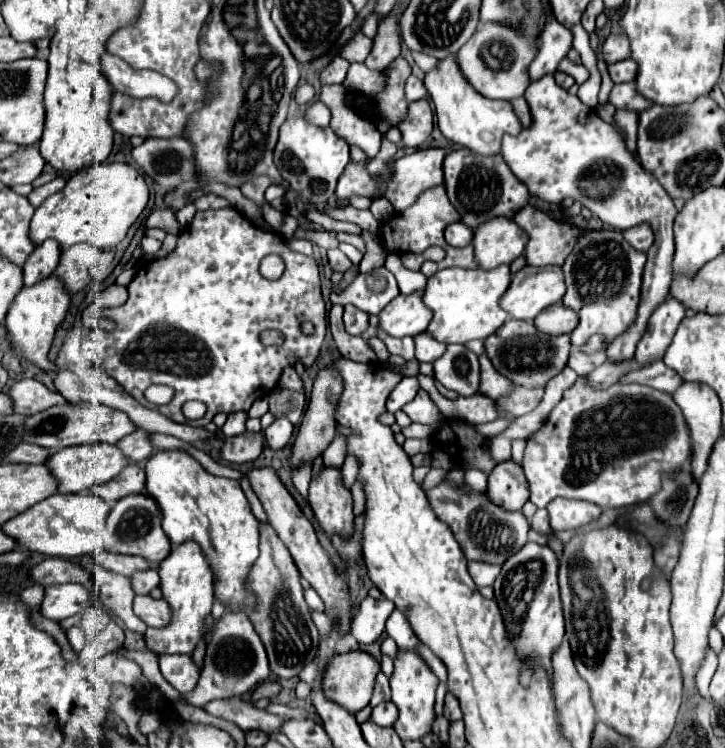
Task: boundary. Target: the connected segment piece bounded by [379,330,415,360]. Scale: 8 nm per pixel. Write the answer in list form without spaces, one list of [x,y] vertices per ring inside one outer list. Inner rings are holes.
[[[379,330],[379,338],[387,344],[389,354],[401,356],[401,358],[405,358],[405,360],[413,360],[413,358],[415,358],[413,338],[385,338],[385,334],[381,334],[381,330]]]

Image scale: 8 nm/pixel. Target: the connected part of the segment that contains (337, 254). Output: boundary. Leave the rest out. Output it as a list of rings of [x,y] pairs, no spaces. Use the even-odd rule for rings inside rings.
[[[337,248],[337,250],[329,250],[327,256],[329,256],[329,266],[331,266],[333,272],[345,274],[345,272],[351,268],[351,260],[349,260],[339,248]]]

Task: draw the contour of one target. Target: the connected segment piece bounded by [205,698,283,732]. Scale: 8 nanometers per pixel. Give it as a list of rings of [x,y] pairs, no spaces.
[[[225,698],[225,700],[211,700],[205,708],[211,716],[217,716],[221,720],[237,724],[241,730],[273,730],[277,732],[277,726],[281,726],[281,718],[273,716],[265,710],[257,710],[255,706],[243,702],[241,698]]]

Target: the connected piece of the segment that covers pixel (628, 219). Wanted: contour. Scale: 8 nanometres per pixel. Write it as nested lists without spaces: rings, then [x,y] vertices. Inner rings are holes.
[[[553,74],[531,82],[525,90],[525,100],[529,102],[533,124],[531,128],[521,130],[519,136],[505,136],[501,154],[529,192],[551,204],[559,204],[571,196],[573,200],[581,202],[581,206],[589,208],[593,216],[597,216],[609,228],[625,232],[633,226],[649,224],[655,234],[655,244],[647,254],[643,272],[637,318],[605,350],[611,362],[629,362],[635,354],[637,342],[647,330],[649,316],[669,298],[669,266],[673,260],[673,222],[677,210],[659,182],[641,168],[633,154],[629,154],[615,128],[603,122],[595,110],[589,110],[577,96],[563,90],[555,82]]]

